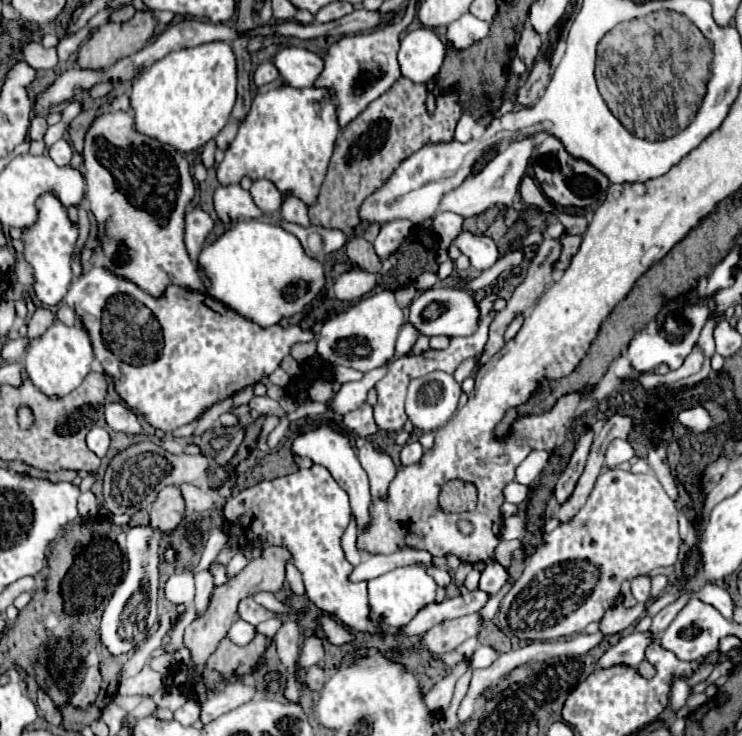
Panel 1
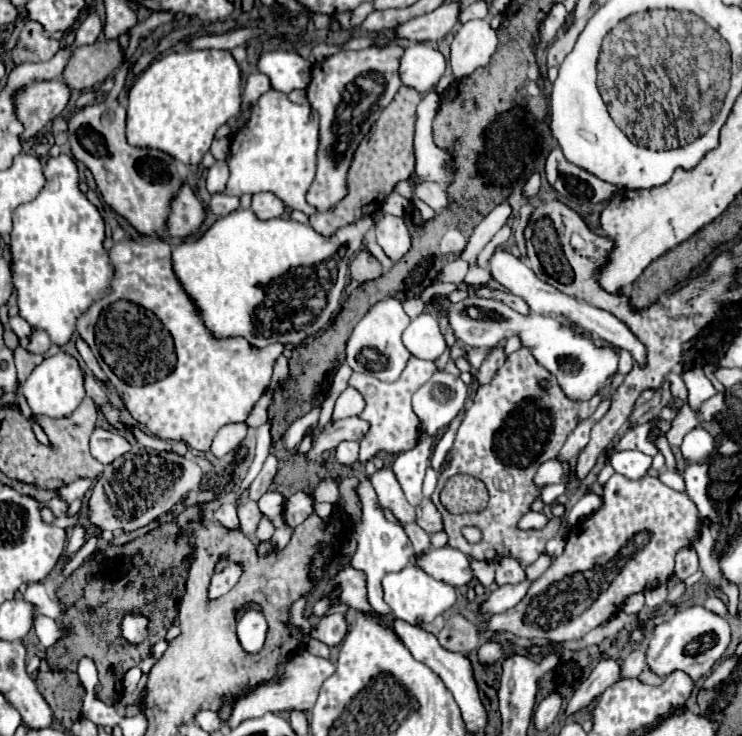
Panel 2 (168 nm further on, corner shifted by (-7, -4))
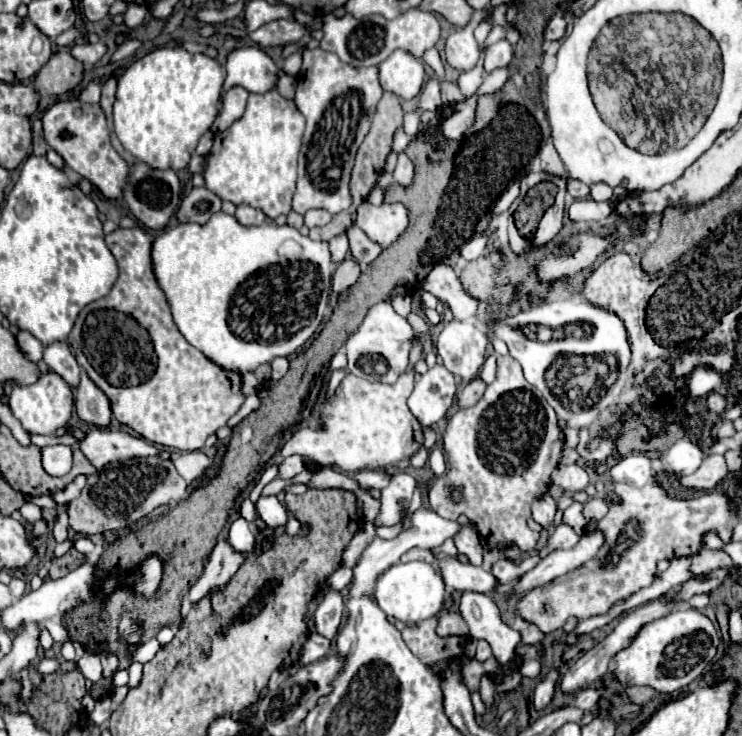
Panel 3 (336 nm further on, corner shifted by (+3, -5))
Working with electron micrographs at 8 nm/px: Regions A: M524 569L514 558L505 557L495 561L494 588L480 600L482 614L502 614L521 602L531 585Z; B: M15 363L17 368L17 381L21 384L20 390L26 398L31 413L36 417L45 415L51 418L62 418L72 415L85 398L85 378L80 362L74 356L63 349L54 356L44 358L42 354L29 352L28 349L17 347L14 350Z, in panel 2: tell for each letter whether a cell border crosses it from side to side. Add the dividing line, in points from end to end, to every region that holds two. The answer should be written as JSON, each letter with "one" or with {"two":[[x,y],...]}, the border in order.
{"A":{"two":[[525,579],[514,584],[494,586]]},"B":{"two":[[45,358],[27,376],[22,384]]}}

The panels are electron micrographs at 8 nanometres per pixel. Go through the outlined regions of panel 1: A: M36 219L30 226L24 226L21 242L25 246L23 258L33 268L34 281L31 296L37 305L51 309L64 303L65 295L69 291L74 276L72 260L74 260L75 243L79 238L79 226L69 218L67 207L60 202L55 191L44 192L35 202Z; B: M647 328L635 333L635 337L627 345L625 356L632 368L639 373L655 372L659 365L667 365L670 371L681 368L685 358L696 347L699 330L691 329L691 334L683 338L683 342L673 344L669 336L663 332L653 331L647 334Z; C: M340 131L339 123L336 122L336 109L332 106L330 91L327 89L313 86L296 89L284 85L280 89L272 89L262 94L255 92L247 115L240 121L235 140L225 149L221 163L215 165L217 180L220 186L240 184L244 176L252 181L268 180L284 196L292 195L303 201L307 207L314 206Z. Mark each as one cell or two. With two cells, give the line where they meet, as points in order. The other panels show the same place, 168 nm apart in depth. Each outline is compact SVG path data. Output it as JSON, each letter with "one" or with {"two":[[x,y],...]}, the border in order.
{"A":"one","B":"one","C":"one"}

